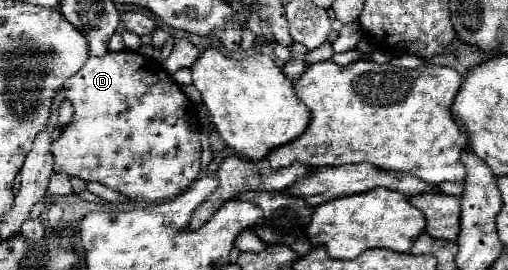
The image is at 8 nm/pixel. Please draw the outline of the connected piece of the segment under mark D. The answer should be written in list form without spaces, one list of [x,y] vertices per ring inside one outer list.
[[[122,50],[116,54],[108,52],[102,58],[90,58],[84,68],[64,84],[66,100],[72,102],[74,116],[62,128],[60,138],[52,142],[54,172],[62,172],[84,182],[100,182],[122,192],[130,200],[158,202],[182,194],[200,178],[200,124],[194,122],[192,102],[168,72],[148,66],[132,72],[130,56],[142,54]]]

